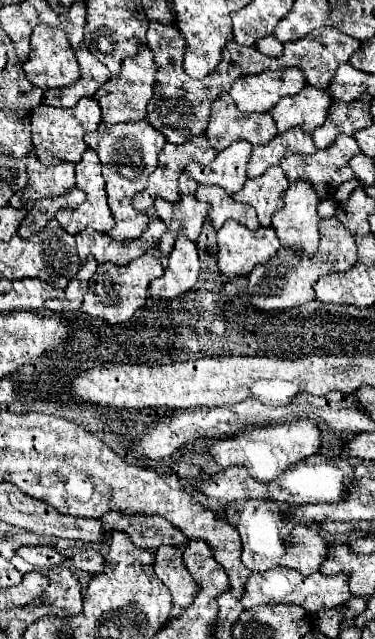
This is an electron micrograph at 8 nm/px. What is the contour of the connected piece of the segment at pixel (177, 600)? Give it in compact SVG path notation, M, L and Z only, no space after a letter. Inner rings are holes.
M172 546L156 549L154 570L172 593L172 611L168 619L174 619L194 601L194 593L198 593L198 583L186 569L186 563L182 561L182 551Z

